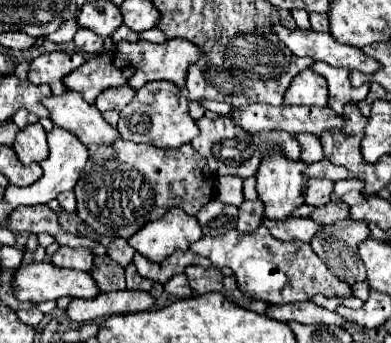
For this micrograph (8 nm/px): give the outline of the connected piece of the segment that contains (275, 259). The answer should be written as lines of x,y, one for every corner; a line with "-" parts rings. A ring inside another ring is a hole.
263,224
253,234
239,234
237,230
229,230
227,234
215,238
203,236
201,240
193,242
189,250
209,258
215,268
223,268
223,266
231,268
237,276
243,294
265,300
269,304
303,302
309,300
313,294
323,294
329,298
351,294
349,286
327,270
327,266
319,260
319,256
311,250
307,242
299,242
299,240
281,242
273,238

